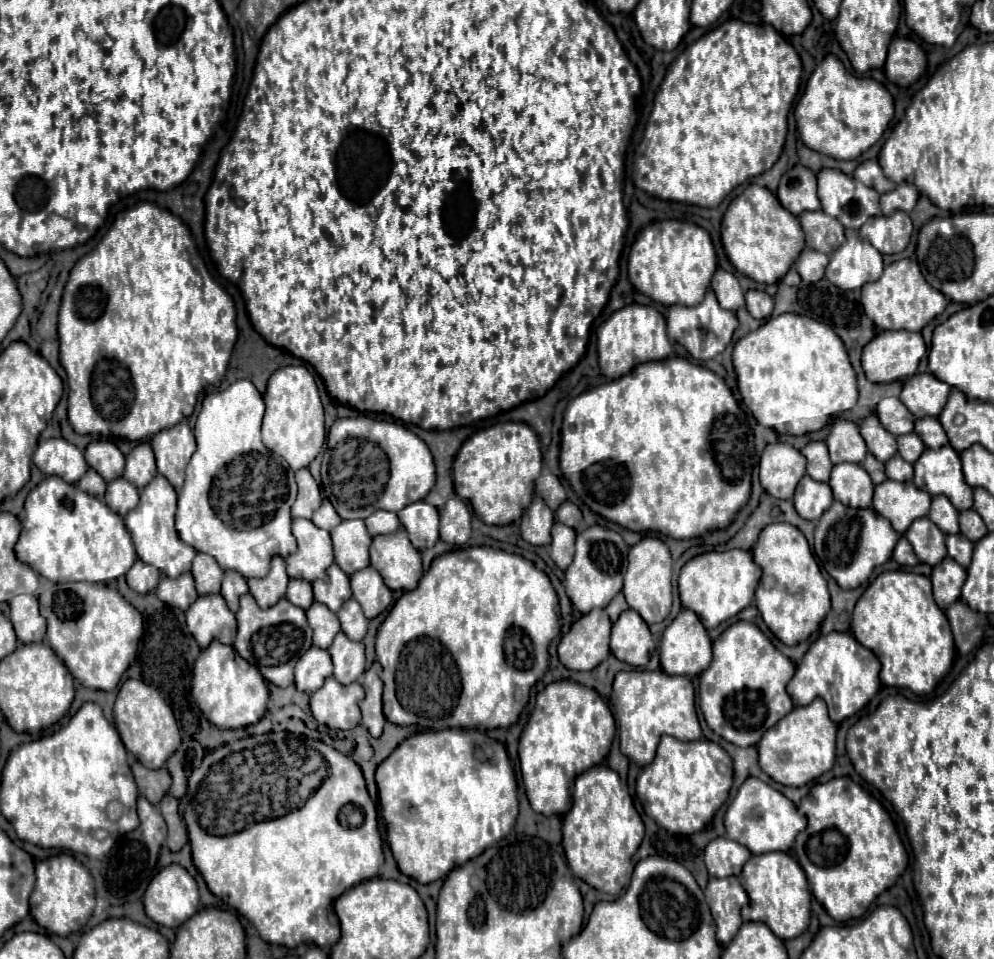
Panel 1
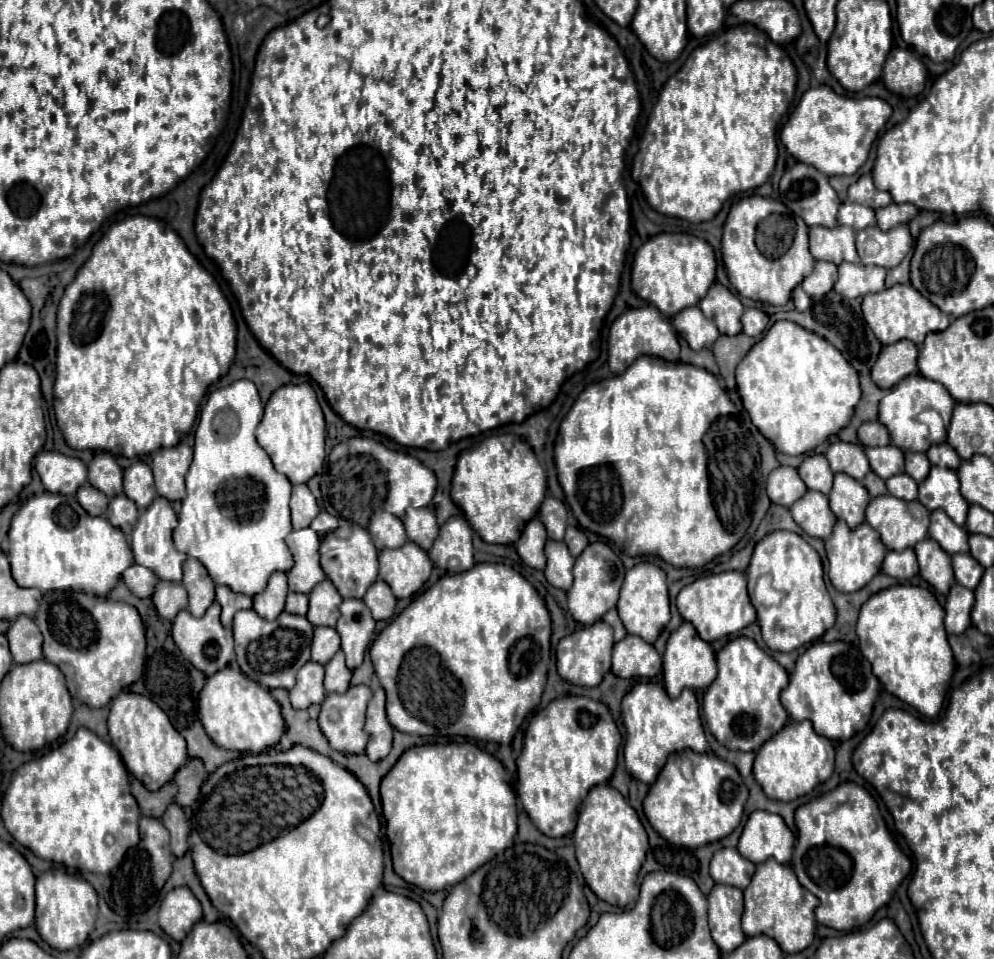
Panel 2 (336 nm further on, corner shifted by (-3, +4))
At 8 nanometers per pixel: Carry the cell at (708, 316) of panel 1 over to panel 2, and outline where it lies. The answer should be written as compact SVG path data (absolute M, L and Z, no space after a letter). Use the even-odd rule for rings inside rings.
M687 307L685 311L677 313L671 319L671 325L695 351L709 347L719 337L719 331L717 331L713 319L705 317L699 307Z

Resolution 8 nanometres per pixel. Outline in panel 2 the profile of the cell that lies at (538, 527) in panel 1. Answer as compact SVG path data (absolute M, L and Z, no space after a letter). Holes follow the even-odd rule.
M539 519L529 521L521 539L517 541L517 553L525 565L539 571L545 569L545 553L543 553L545 541L547 541L547 533L543 523Z

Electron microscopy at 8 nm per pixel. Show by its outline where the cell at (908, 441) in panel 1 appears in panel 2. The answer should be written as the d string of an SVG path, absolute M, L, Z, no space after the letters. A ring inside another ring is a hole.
M905 453L905 473L913 477L917 483L921 483L925 475L929 475L929 467L931 463L925 453Z

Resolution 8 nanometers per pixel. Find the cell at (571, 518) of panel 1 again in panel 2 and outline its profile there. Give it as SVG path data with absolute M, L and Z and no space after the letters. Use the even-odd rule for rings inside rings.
M567 527L565 545L569 547L569 553L571 553L573 557L577 557L577 555L581 555L581 551L587 547L587 537L583 535L581 529L577 529L577 527Z

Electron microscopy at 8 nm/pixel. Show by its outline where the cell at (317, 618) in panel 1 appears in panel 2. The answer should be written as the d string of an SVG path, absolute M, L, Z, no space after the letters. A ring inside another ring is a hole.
M317 627L315 637L311 643L311 661L315 663L329 663L329 659L339 651L341 639L333 627Z

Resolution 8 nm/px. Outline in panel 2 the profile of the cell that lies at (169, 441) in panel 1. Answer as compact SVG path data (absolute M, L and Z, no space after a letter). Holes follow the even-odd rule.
M181 441L171 449L159 449L153 455L153 475L157 493L169 501L185 499L185 475L193 461L193 449Z

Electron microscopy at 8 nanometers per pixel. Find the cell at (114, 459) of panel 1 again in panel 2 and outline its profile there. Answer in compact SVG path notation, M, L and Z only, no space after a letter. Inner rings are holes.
M99 451L89 463L89 483L105 493L109 499L113 495L123 495L123 471L113 459L113 455Z

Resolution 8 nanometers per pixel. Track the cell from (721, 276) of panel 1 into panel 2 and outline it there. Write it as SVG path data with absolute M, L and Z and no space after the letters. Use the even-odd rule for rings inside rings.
M715 283L707 295L699 303L701 311L715 319L715 325L719 333L723 335L739 335L741 333L741 315L743 315L743 305L741 301L721 283Z

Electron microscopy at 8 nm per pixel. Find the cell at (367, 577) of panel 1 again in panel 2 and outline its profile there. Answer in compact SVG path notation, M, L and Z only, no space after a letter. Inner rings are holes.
M377 579L369 587L369 591L365 593L363 601L371 609L375 621L379 621L379 619L391 619L395 615L395 603L397 603L397 599L389 591L389 585L385 581L381 581L381 579Z

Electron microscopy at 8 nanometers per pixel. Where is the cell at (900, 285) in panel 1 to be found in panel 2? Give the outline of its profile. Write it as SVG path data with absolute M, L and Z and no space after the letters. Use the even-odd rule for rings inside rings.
M895 285L879 293L869 293L863 297L861 307L867 325L881 341L881 345L897 343L897 339L909 339L921 345L927 333L945 331L945 327L949 327L951 323L951 317L943 311L937 311L937 307L933 307L933 303L929 303L929 299L925 299L913 285Z

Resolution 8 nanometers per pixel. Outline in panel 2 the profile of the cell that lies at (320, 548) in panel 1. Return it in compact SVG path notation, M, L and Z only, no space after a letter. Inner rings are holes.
M313 529L291 531L285 539L295 565L287 571L289 591L309 593L317 583L325 579L325 573L319 567L319 537Z

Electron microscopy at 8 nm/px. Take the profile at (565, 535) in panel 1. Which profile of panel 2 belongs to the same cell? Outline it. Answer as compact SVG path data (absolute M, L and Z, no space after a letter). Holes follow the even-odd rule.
M547 541L545 545L545 557L547 557L547 567L545 567L545 579L557 587L567 591L573 583L573 563L575 557L569 553L563 541Z

